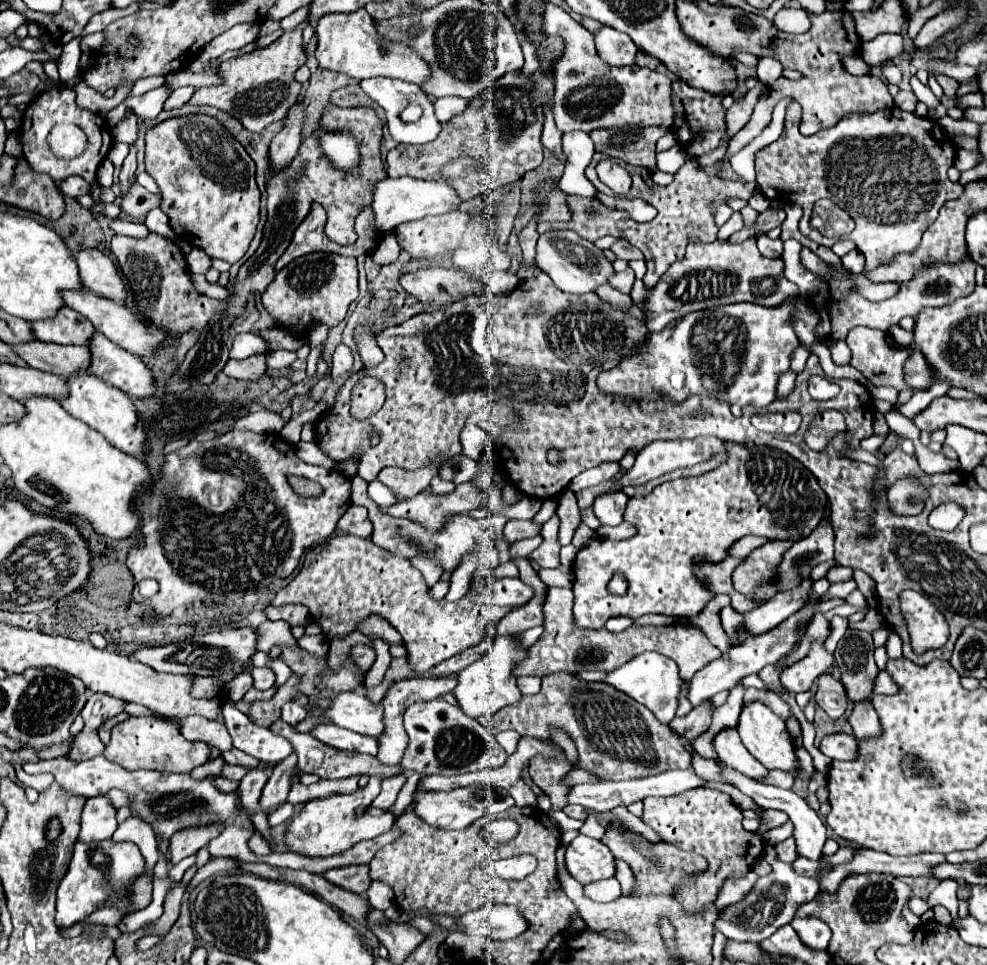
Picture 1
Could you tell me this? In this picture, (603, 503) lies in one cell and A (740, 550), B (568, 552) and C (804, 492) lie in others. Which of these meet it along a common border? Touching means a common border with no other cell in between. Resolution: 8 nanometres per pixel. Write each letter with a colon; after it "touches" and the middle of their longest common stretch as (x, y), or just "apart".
A: apart
B: apart
C: touches (625, 509)

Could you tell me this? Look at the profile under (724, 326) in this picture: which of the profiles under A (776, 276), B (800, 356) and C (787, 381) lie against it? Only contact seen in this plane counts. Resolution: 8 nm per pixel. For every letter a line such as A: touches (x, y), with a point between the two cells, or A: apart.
A: touches (721, 305)
B: touches (791, 353)
C: touches (777, 379)

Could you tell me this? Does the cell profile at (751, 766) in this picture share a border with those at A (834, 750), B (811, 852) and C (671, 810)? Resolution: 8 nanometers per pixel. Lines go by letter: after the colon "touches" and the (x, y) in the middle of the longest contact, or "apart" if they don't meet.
A: apart
B: touches (739, 771)
C: apart

